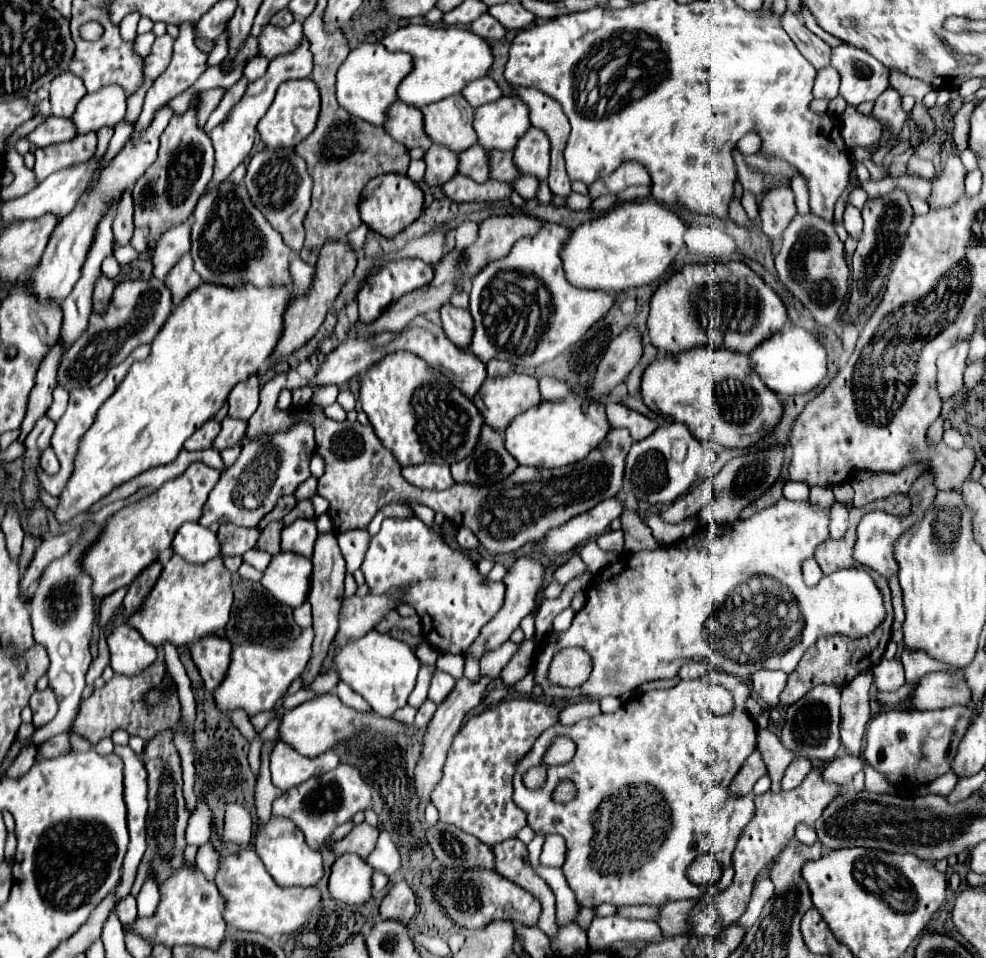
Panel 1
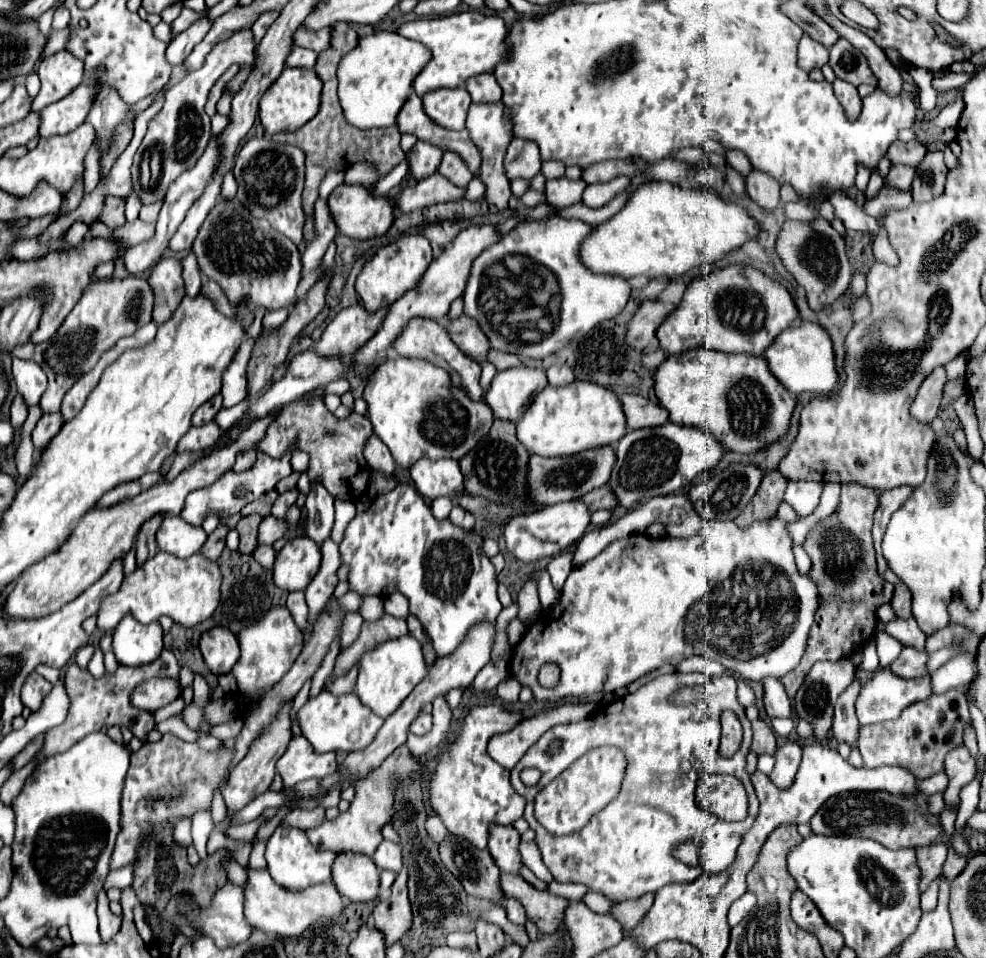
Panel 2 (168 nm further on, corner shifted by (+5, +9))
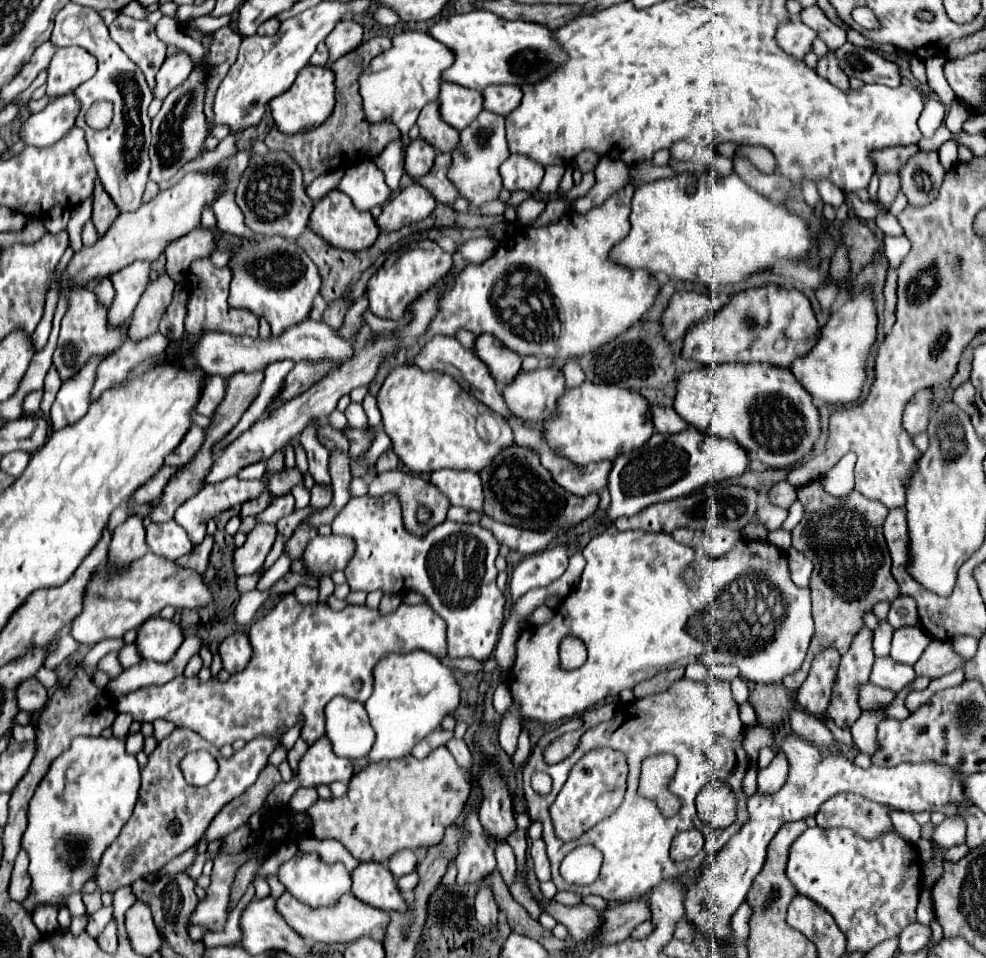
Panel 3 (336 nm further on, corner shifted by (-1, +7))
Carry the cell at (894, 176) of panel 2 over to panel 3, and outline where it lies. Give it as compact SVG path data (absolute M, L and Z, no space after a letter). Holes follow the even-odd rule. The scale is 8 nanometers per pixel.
M885 174L879 180L881 180L881 184L879 184L879 204L889 208L893 198L901 192L901 178L899 178L899 174Z

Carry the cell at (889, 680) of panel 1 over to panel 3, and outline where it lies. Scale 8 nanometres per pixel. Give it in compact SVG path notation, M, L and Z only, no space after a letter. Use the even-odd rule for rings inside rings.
M933 640L927 646L927 652L923 652L923 656L917 660L917 664L913 668L915 668L917 676L939 678L939 676L955 670L961 664L963 664L961 656L957 656L953 652L953 648L949 646L949 642Z

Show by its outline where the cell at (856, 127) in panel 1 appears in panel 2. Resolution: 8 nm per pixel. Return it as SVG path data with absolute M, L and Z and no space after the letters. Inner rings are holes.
M835 78L833 90L835 90L841 106L845 108L847 116L849 116L849 118L855 118L857 112L861 112L861 98L859 98L859 94L857 94L857 88L853 88L853 86L851 86L849 82L845 82L845 80Z

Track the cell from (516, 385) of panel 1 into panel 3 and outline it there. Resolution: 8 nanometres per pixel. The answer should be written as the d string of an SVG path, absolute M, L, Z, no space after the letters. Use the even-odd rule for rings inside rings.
M537 368L531 372L519 372L501 394L507 408L523 422L541 424L555 408L557 398L565 392L565 380L557 368Z

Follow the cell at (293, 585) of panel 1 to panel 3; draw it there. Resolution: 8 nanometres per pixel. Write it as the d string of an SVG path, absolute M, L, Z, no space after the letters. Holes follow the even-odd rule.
M317 536L309 540L301 560L311 576L325 576L335 570L345 570L349 558L355 552L355 544L345 536Z

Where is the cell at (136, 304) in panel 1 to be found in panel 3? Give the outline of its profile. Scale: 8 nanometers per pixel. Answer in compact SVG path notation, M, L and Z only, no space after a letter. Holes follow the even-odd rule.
M81 288L73 292L69 298L69 308L61 322L57 350L53 354L53 366L57 368L59 378L65 382L71 376L75 376L91 356L103 358L113 350L117 350L125 340L127 340L127 324L123 324L123 332L115 332L115 328L107 328L107 306L103 306L97 300L95 292Z

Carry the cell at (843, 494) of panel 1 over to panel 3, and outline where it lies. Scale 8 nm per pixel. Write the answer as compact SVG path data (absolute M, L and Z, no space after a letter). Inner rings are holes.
M819 480L799 488L797 498L805 506L805 516L791 534L793 548L803 552L815 566L809 586L815 636L801 670L783 678L783 686L791 692L805 682L811 662L819 652L835 648L845 654L855 634L863 628L863 616L871 612L877 602L893 602L901 596L899 584L895 584L895 578L891 576L891 556L883 538L883 520L889 512L883 504L871 502L859 492L851 492L843 498L827 496L821 490Z

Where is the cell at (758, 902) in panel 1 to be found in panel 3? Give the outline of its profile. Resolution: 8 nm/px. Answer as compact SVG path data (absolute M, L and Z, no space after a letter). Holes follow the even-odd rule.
M743 902L739 906L739 910L735 912L735 916L731 918L731 928L733 928L733 934L737 940L747 940L749 936L749 918L751 918L751 906L747 902Z

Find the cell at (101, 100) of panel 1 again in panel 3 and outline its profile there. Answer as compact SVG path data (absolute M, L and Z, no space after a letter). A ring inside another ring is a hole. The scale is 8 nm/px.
M75 94L61 96L49 106L37 114L31 114L31 118L21 126L21 138L27 142L27 146L35 148L47 148L55 144L57 140L67 134L77 120L79 114L79 100L75 100Z

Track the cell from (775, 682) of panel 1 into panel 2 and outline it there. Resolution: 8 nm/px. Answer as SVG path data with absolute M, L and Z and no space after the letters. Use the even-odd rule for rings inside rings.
M767 678L765 686L765 710L769 718L791 718L791 700L777 678Z

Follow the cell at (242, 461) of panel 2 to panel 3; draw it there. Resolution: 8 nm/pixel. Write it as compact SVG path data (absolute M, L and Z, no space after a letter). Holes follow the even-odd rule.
M257 462L257 464L251 464L247 468L243 468L237 476L241 480L255 480L255 478L261 478L265 474L265 462Z

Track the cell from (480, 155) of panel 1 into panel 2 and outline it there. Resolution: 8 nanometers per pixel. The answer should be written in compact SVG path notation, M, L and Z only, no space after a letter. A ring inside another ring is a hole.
M443 152L443 160L441 160L437 172L455 186L467 186L467 182L473 178L473 174L465 166L465 162L461 162L461 158L457 158L457 154L453 154L453 152Z

